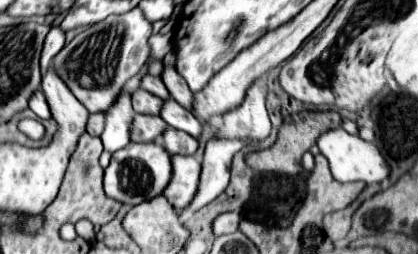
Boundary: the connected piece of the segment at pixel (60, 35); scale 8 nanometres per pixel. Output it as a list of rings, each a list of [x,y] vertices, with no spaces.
[[[52,26],[48,36],[46,36],[46,42],[44,42],[44,50],[42,50],[42,58],[40,58],[40,66],[42,66],[42,72],[48,70],[50,66],[50,60],[62,50],[64,46],[64,32],[58,28],[58,26]]]

